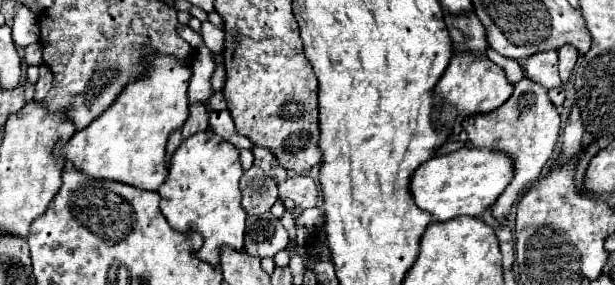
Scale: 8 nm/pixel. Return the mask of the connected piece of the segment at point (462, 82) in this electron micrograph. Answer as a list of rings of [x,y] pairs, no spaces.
[[[454,52],[450,66],[446,68],[444,76],[440,78],[434,90],[434,96],[436,96],[436,104],[446,100],[458,108],[458,118],[452,128],[452,136],[456,136],[462,130],[460,120],[464,116],[474,112],[492,112],[494,108],[502,106],[512,96],[512,90],[514,90],[514,84],[508,82],[504,70],[498,64],[494,64],[488,56],[470,54],[470,52]]]

